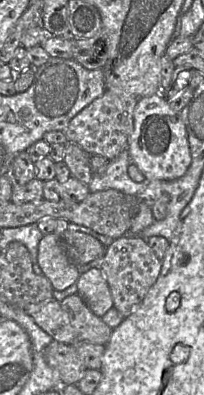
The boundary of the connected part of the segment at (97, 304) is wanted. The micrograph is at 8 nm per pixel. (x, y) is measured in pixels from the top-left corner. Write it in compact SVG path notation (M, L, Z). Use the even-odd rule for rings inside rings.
M91 268L80 274L76 286L77 294L95 315L102 317L113 307L113 298L101 269Z

